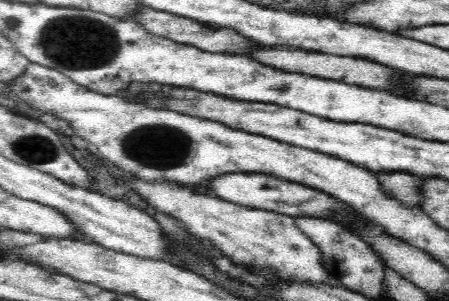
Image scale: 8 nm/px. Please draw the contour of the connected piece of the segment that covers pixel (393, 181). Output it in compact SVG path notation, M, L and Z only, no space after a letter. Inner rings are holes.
M402 171L378 172L376 176L381 189L391 197L402 201L405 205L415 207L421 205L421 198L417 192L423 183L421 177Z

